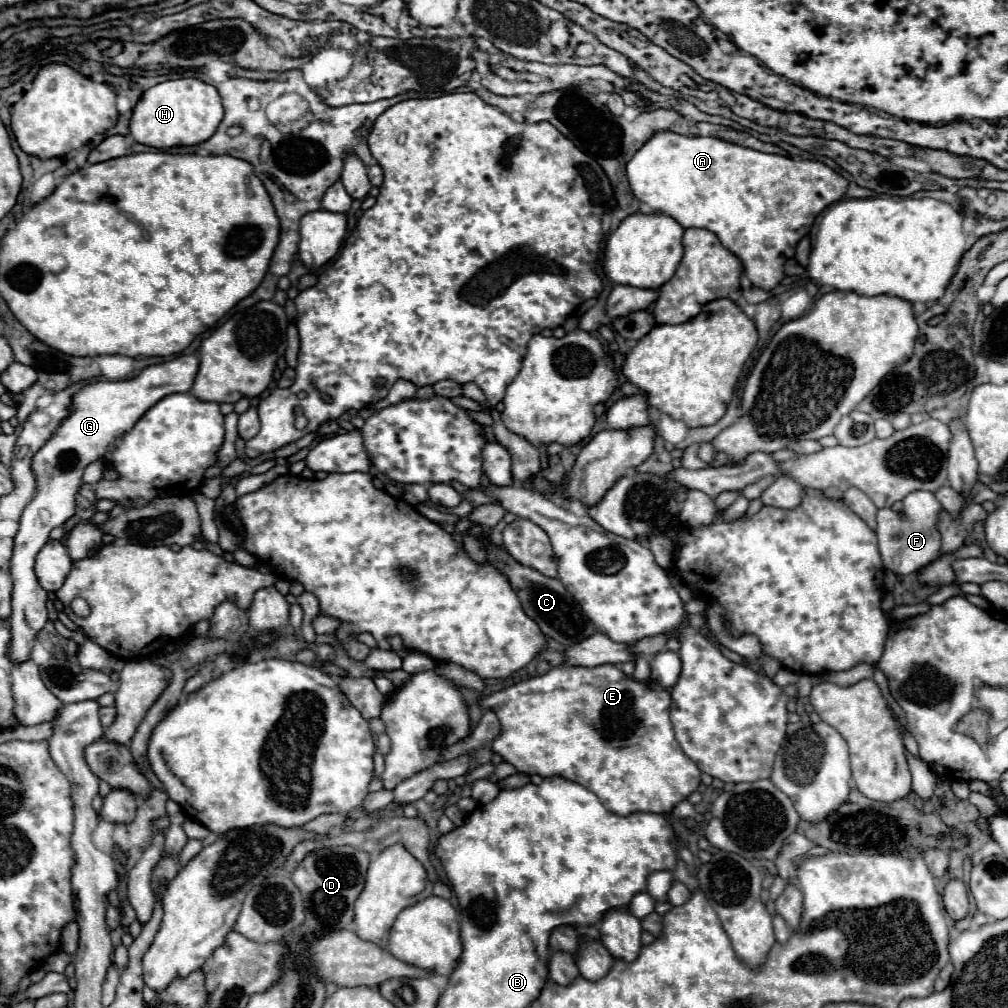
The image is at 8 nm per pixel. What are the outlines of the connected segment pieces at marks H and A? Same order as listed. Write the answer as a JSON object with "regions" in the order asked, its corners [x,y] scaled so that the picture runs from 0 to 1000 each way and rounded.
{"regions":[[[[176,78],[158,82],[142,92],[132,108],[128,132],[140,144],[154,148],[188,146],[205,140],[221,118],[221,104],[215,88],[197,78]]],[[[666,130],[650,132],[622,162],[622,178],[628,193],[642,201],[650,211],[664,213],[678,227],[695,225],[707,229],[715,243],[735,261],[747,285],[765,289],[779,275],[777,263],[789,253],[789,243],[803,231],[809,215],[840,189],[840,178],[814,160],[785,160],[777,154],[761,154],[733,146],[709,136],[678,136]]]]}

